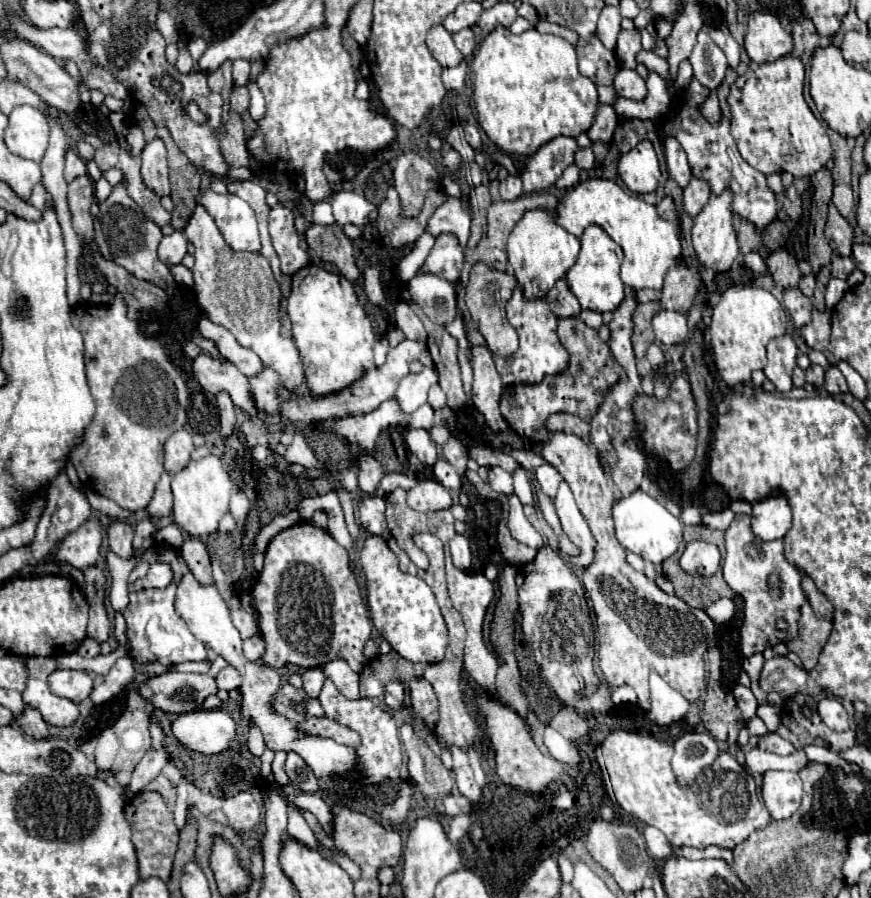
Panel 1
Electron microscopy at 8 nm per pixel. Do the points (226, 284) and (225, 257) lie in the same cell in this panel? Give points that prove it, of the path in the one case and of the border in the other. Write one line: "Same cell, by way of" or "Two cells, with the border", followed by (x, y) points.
Same cell, by way of (224, 271)

